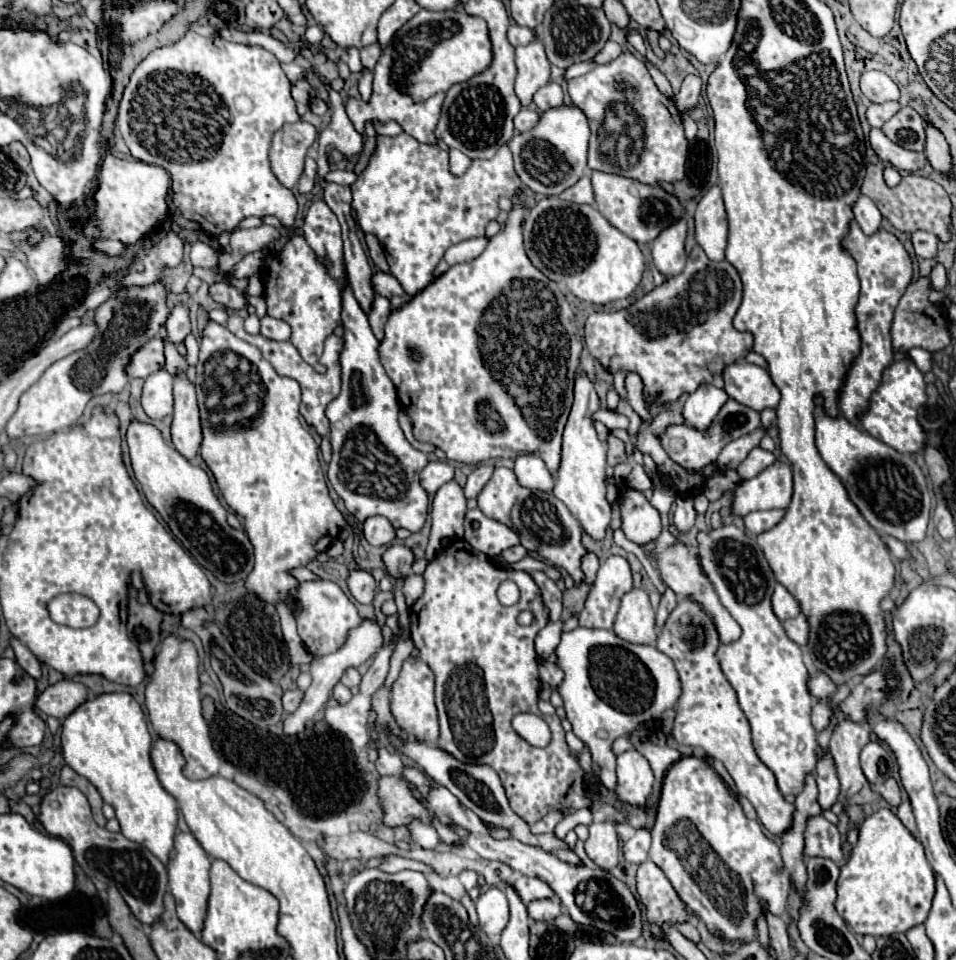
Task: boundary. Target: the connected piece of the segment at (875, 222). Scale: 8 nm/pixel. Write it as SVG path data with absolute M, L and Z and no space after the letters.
M860 193L858 199L856 199L856 203L852 205L852 213L854 213L856 223L860 225L860 229L866 235L872 235L872 233L876 233L880 229L882 215L880 215L878 207L874 205L874 201L870 197L866 197L866 195Z

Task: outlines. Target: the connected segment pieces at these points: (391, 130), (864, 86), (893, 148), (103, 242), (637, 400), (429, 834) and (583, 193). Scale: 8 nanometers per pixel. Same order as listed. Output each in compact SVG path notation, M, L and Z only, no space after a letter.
M374 121L374 129L376 129L376 133L378 135L390 135L390 137L394 137L394 135L398 135L402 129L400 129L400 125L396 123L396 121L388 121L388 123L380 123L380 121Z
M866 71L860 79L860 89L874 103L898 101L900 97L898 85L882 71Z
M874 127L870 129L870 145L872 145L872 149L876 151L876 155L882 161L894 165L896 169L904 169L904 171L914 173L926 161L926 155L924 153L908 151L908 149L896 145L896 143L892 143L880 129L874 129Z
M98 239L98 241L94 241L92 243L92 249L94 251L100 251L100 253L106 253L106 255L124 255L124 251L126 251L126 243L122 243L122 241L110 241L110 239Z
M628 373L624 379L626 385L626 393L628 393L628 403L630 407L644 419L644 421L652 421L652 415L648 413L648 409L644 407L644 385L642 379L638 377L638 373Z
M410 821L410 825L406 825L406 829L410 831L410 839L412 839L414 847L418 845L422 849L436 849L440 843L436 829L432 825L426 825L424 821Z
M584 175L576 185L572 185L570 189L566 189L560 197L562 197L562 199L566 199L566 201L574 201L574 203L588 203L588 205L592 205L592 203L594 203L594 193L592 193L590 177L588 177L588 175Z

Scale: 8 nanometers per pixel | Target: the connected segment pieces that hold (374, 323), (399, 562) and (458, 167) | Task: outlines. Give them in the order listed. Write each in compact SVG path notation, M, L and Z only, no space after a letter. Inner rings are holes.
M376 295L374 299L374 307L372 307L372 313L368 315L368 321L370 321L370 327L372 327L372 333L382 341L384 337L384 323L390 315L390 301L386 297L380 297Z
M392 545L384 551L382 563L394 579L408 577L412 571L412 565L414 565L414 551L406 545Z
M448 149L448 153L450 153L450 165L448 165L450 173L454 173L454 175L466 173L466 169L470 167L472 161L464 153L460 153L458 149Z

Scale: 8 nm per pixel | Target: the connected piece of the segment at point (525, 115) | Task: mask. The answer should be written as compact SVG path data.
M522 109L516 119L514 119L514 127L516 131L530 131L534 129L534 125L538 125L538 117L540 117L540 111L530 111L530 109Z

